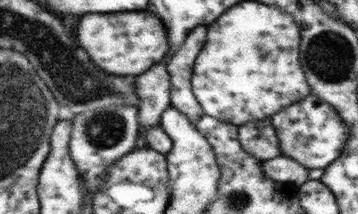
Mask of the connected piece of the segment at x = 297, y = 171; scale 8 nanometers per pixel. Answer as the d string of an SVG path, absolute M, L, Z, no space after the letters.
M280 154L278 157L260 164L263 175L269 176L271 180L279 183L290 184L298 189L304 182L307 182L308 170L299 162L291 160L289 157Z

